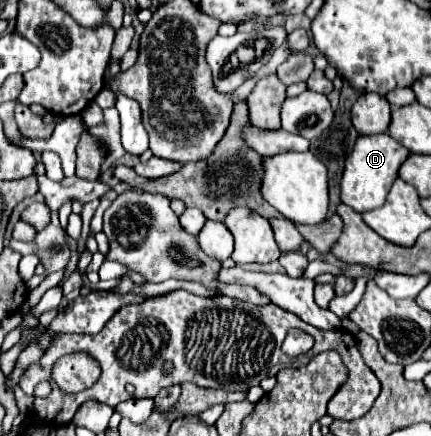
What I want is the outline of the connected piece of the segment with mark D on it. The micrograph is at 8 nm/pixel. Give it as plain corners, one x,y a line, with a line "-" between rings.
389,134
359,136
359,142
355,142
351,158
347,158
345,162
341,178
341,202
359,214
383,206
393,182
399,178
401,164
407,160
409,154
411,152
405,146
399,146
399,142
395,142

